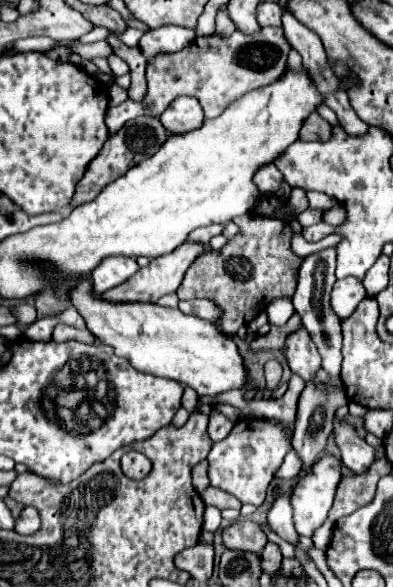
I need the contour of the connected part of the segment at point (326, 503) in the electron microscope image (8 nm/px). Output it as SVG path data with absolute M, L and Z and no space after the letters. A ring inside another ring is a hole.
M324 454L312 468L312 474L296 488L292 496L294 524L298 534L312 538L314 530L322 526L332 508L336 486L342 478L342 462Z

